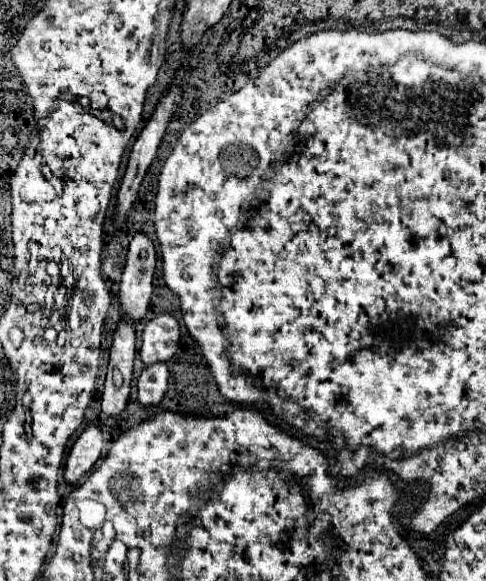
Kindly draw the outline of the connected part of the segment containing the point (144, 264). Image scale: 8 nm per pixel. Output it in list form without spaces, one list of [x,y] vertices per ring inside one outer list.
[[[138,231],[130,241],[126,267],[118,291],[122,303],[122,315],[132,319],[134,323],[138,323],[146,315],[152,295],[154,269],[156,269],[154,243],[146,233]]]

